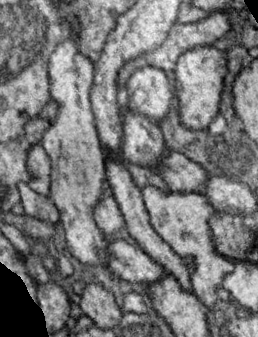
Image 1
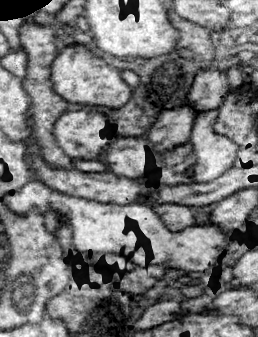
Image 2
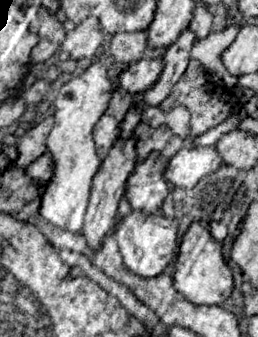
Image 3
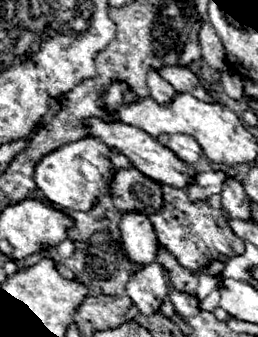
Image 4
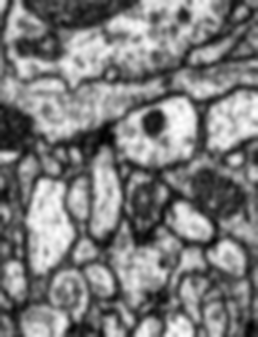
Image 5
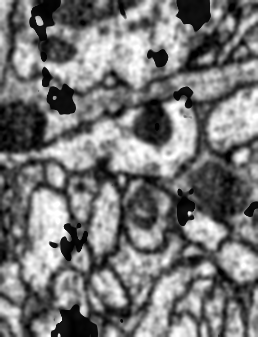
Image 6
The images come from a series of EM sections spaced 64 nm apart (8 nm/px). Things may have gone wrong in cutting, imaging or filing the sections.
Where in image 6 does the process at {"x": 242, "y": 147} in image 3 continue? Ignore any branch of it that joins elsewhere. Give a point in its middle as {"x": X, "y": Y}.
{"x": 237, "y": 262}

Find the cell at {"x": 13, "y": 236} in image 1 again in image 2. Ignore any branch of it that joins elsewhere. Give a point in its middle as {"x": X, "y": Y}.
{"x": 160, "y": 312}

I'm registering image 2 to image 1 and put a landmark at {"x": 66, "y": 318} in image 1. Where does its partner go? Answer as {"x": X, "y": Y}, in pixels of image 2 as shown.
{"x": 252, "y": 298}

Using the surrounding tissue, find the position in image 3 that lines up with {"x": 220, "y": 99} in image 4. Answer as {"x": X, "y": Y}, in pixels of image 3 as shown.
{"x": 52, "y": 101}

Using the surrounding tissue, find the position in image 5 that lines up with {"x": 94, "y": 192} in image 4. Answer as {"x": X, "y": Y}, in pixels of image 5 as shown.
{"x": 167, "y": 153}

